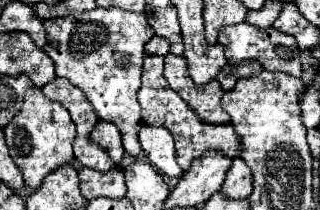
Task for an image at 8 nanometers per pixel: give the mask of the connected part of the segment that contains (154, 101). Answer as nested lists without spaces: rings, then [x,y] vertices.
[[[146,55],[144,67],[142,67],[142,87],[138,91],[138,99],[140,99],[140,105],[142,105],[142,121],[146,125],[162,125],[172,133],[174,143],[176,143],[178,165],[186,171],[196,157],[204,155],[210,149],[220,151],[226,157],[240,157],[242,141],[240,141],[240,137],[236,137],[234,127],[230,123],[228,125],[202,123],[194,115],[194,111],[182,101],[182,97],[168,85],[168,81],[162,75],[162,67],[164,67],[164,57]]]

